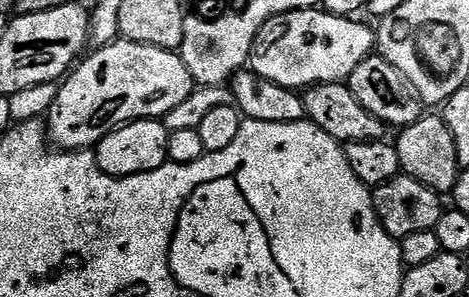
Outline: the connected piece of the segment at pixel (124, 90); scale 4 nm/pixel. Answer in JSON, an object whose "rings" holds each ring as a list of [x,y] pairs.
{"rings":[[[116,40],[92,49],[62,79],[51,109],[45,115],[45,129],[60,151],[94,148],[118,126],[136,120],[162,119],[192,91],[189,68],[185,68],[176,51]]]}

